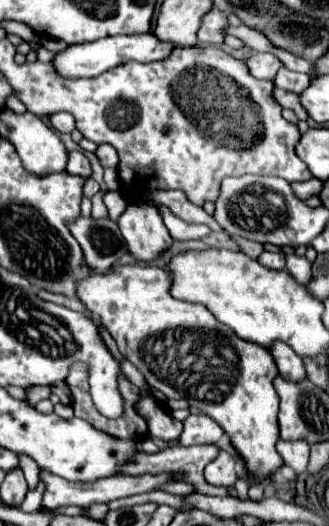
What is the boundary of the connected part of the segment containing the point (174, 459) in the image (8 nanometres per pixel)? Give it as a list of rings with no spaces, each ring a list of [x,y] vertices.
[[[172,443],[170,447],[148,455],[148,453],[140,453],[140,457],[136,457],[136,461],[132,461],[132,465],[128,465],[128,469],[124,469],[124,475],[144,475],[144,473],[172,473],[172,471],[182,471],[186,473],[184,481],[192,483],[196,487],[196,493],[206,493],[206,495],[220,495],[220,497],[228,496],[227,488],[212,487],[204,481],[202,477],[202,469],[214,459],[218,457],[222,449],[218,445],[192,445],[192,447],[184,447],[180,443]]]

